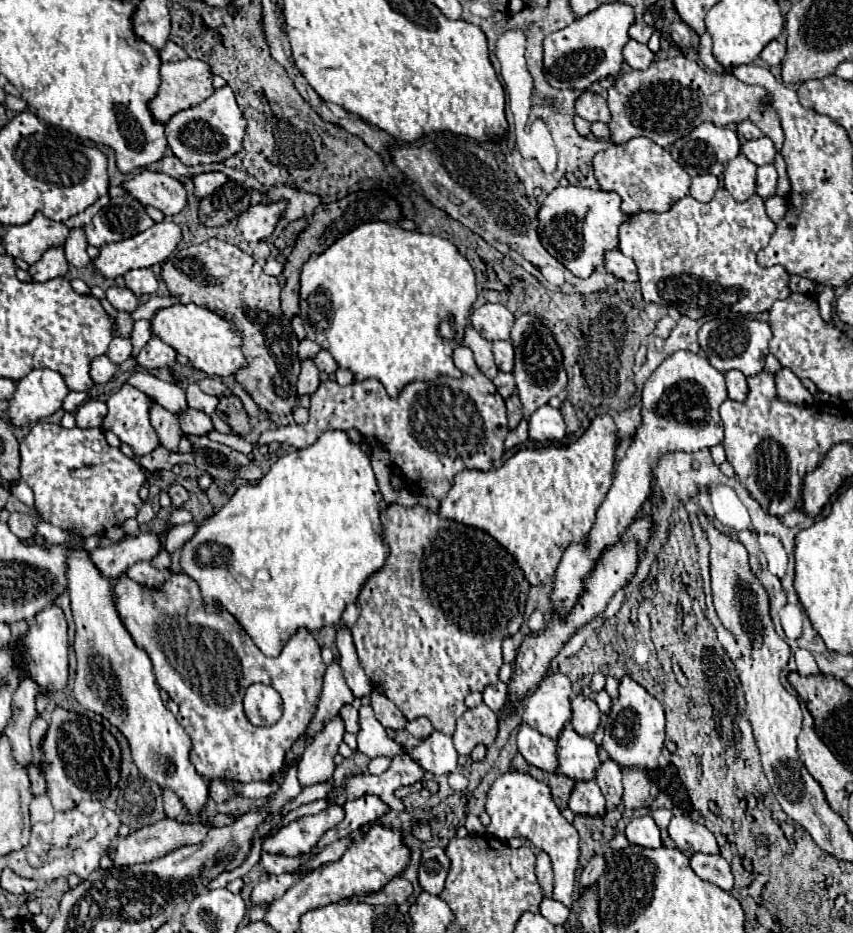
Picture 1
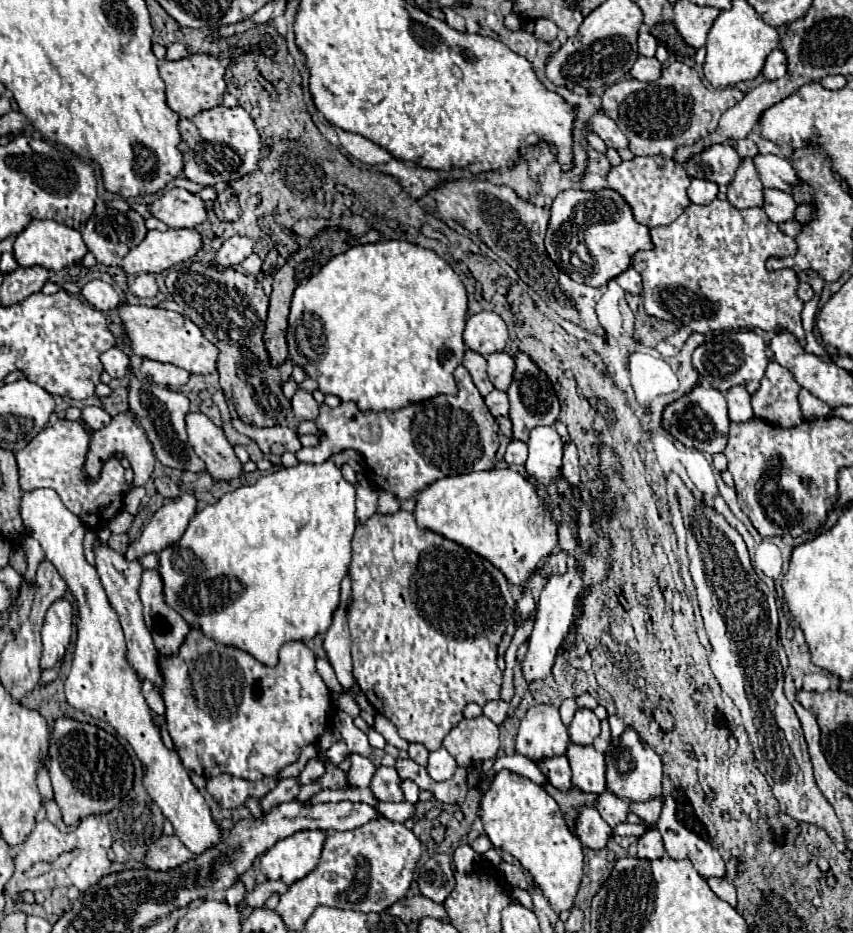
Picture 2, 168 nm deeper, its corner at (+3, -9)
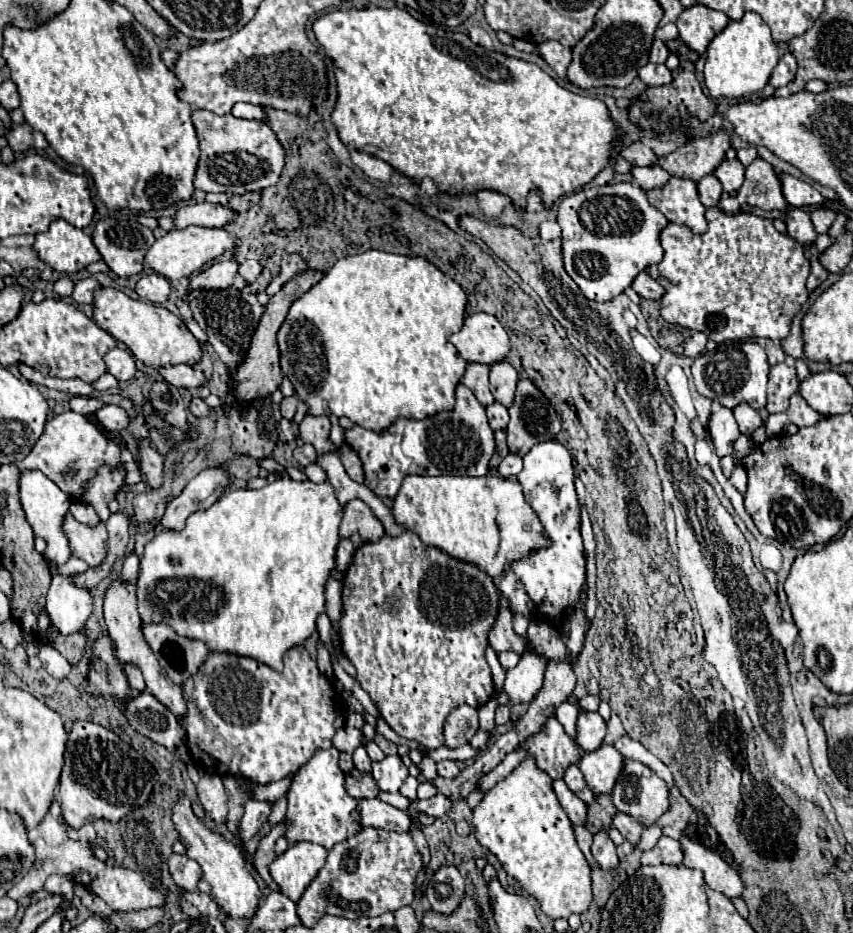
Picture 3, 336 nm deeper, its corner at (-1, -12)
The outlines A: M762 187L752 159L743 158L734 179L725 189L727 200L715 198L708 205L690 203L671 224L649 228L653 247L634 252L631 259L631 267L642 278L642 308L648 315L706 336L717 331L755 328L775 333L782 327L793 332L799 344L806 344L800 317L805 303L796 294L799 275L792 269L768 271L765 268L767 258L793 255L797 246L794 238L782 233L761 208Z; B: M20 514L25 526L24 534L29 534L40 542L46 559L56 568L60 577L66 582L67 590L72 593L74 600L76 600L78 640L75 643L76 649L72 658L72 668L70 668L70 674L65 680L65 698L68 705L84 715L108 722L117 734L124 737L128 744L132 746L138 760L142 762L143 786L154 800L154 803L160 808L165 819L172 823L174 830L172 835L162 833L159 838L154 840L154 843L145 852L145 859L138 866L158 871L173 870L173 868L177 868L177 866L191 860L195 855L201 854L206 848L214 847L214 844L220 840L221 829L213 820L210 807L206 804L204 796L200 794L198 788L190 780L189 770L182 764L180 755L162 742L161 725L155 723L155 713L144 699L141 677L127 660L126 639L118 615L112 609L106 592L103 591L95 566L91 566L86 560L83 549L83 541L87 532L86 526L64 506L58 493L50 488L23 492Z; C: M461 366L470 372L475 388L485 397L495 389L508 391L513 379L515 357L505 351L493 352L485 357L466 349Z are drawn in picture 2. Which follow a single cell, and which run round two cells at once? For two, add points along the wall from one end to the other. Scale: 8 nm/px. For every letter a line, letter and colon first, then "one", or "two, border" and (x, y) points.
A: two, border (726, 200), (738, 208), (760, 207)
B: two, border (172, 833), (184, 844), (195, 854)
C: two, border (485, 357), (486, 375), (495, 388)

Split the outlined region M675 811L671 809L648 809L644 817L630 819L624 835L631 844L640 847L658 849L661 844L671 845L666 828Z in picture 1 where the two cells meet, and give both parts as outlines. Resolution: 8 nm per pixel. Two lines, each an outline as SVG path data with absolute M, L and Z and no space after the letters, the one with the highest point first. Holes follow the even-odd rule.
M648 809L647 814L653 818L659 830L662 832L662 844L671 845L668 834L666 834L666 828L670 822L670 818L674 817L675 811L671 809Z
M645 813L643 815L644 817L641 817L641 819L638 819L638 816L630 819L624 835L631 844L658 849L662 844L662 832L649 814Z

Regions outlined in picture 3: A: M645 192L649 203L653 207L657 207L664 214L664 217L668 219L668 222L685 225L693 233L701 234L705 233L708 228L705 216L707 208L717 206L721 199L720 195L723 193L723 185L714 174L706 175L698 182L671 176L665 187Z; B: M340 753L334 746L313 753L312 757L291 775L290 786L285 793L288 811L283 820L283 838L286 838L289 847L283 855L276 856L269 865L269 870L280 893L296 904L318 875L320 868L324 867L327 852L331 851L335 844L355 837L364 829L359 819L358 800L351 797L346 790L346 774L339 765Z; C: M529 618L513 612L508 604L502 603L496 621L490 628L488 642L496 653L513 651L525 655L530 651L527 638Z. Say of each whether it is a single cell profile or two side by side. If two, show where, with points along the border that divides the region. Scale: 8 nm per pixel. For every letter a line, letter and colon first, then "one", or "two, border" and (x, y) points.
A: two, border (697, 182), (697, 195), (700, 202), (706, 208)
B: two, border (289, 844), (299, 840), (307, 840), (319, 844), (326, 852)
C: two, border (512, 611), (511, 627), (525, 639)

